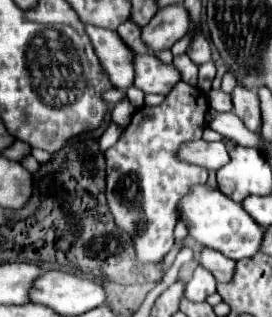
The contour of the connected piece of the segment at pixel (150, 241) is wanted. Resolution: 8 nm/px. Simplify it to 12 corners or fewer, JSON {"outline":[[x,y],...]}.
{"outline":[[180,81],[106,151],[106,199],[140,263],[174,245],[208,171],[174,157],[208,97]]}

